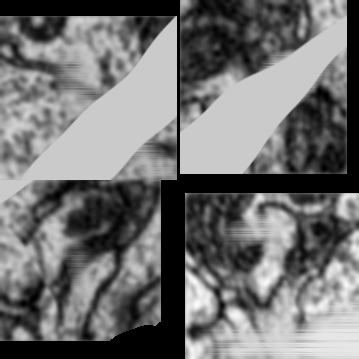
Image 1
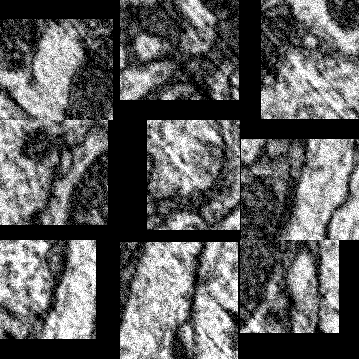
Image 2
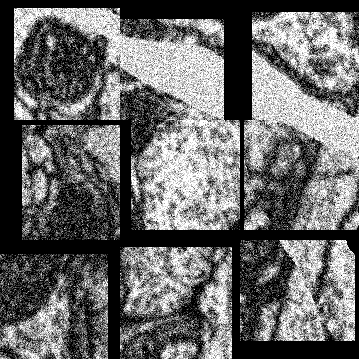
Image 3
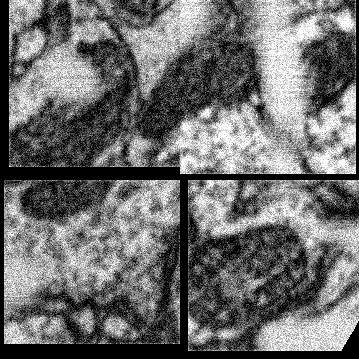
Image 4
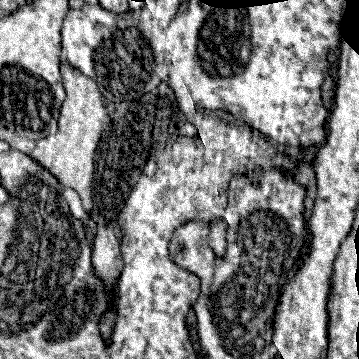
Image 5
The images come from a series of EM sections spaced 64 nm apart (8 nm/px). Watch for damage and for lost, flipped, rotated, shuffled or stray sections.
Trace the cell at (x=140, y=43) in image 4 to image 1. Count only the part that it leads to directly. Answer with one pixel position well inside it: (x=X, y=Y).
(x=279, y=322)

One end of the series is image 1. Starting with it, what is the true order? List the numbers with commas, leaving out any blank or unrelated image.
1, 3, 2, 5, 4

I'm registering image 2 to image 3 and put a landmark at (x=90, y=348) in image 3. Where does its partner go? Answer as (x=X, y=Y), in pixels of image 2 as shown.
(x=227, y=141)

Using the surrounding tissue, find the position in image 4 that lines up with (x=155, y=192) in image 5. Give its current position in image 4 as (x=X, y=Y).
(x=195, y=136)

